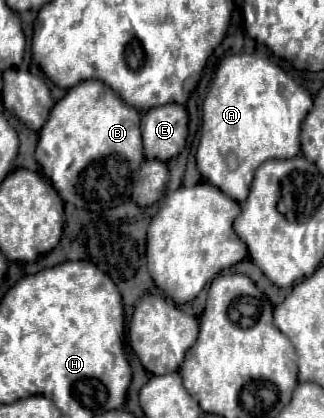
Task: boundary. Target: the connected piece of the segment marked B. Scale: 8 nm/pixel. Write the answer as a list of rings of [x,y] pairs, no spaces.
[[[96,79],[78,83],[54,105],[48,123],[42,127],[36,161],[62,201],[90,211],[118,207],[130,199],[134,171],[144,161],[140,113]]]

